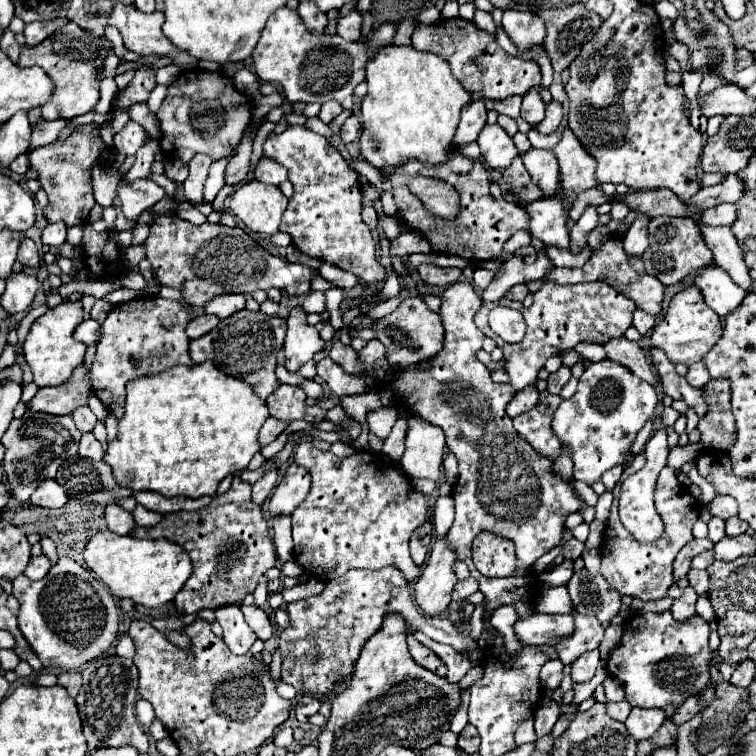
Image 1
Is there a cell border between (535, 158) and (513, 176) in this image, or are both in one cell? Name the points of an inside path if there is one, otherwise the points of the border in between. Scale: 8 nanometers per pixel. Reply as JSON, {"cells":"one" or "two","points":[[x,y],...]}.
{"cells":"two","points":[[519,156],[522,158],[532,181],[545,193],[545,198]]}

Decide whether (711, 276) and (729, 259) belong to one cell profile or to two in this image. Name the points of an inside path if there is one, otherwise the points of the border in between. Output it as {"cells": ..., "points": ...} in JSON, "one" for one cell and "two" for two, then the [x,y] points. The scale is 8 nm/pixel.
{"cells":"two","points":[[713,264],[724,269],[747,292]]}

